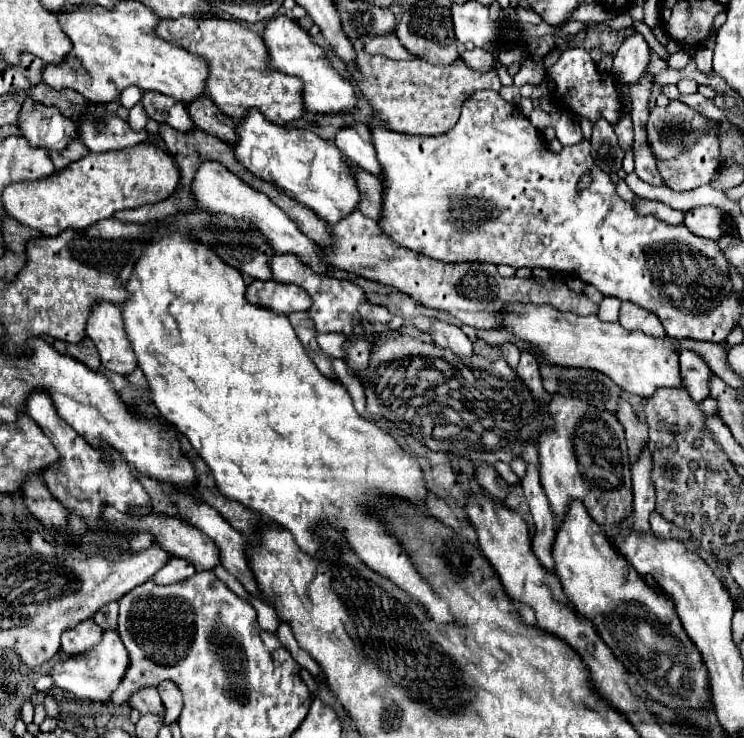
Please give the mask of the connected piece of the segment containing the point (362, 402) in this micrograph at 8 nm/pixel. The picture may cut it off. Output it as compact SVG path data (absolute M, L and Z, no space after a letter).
M331 358L331 365L339 381L346 387L355 410L363 415L366 412L366 397L364 387L357 377L353 376L348 370L346 363L342 359Z

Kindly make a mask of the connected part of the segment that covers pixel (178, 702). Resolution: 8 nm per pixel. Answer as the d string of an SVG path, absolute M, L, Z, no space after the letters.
M163 680L159 686L157 686L159 694L161 694L161 700L167 708L167 722L175 722L181 714L181 706L183 706L183 698L181 698L181 690L177 684L173 684L171 680Z

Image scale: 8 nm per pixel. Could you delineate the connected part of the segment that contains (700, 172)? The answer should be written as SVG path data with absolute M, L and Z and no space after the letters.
M711 128L707 134L701 136L699 142L695 142L695 146L689 152L681 154L681 162L661 162L661 160L657 160L657 164L659 164L661 176L665 180L665 186L683 192L683 190L695 190L703 184L709 184L713 172L717 170L717 160L719 160L719 144L717 144L717 138L713 134L713 128Z

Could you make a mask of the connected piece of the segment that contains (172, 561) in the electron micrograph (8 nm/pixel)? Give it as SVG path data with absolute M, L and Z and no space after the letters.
M169 558L169 562L153 576L153 582L157 586L167 586L167 584L177 584L195 574L195 566L191 562L183 562L183 558Z

